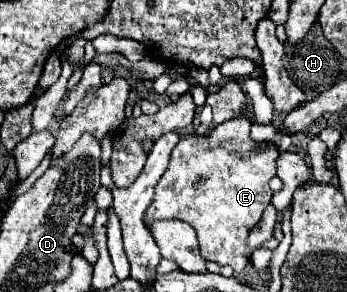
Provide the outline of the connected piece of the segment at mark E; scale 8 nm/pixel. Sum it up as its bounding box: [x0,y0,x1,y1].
[146,109,280,275]

